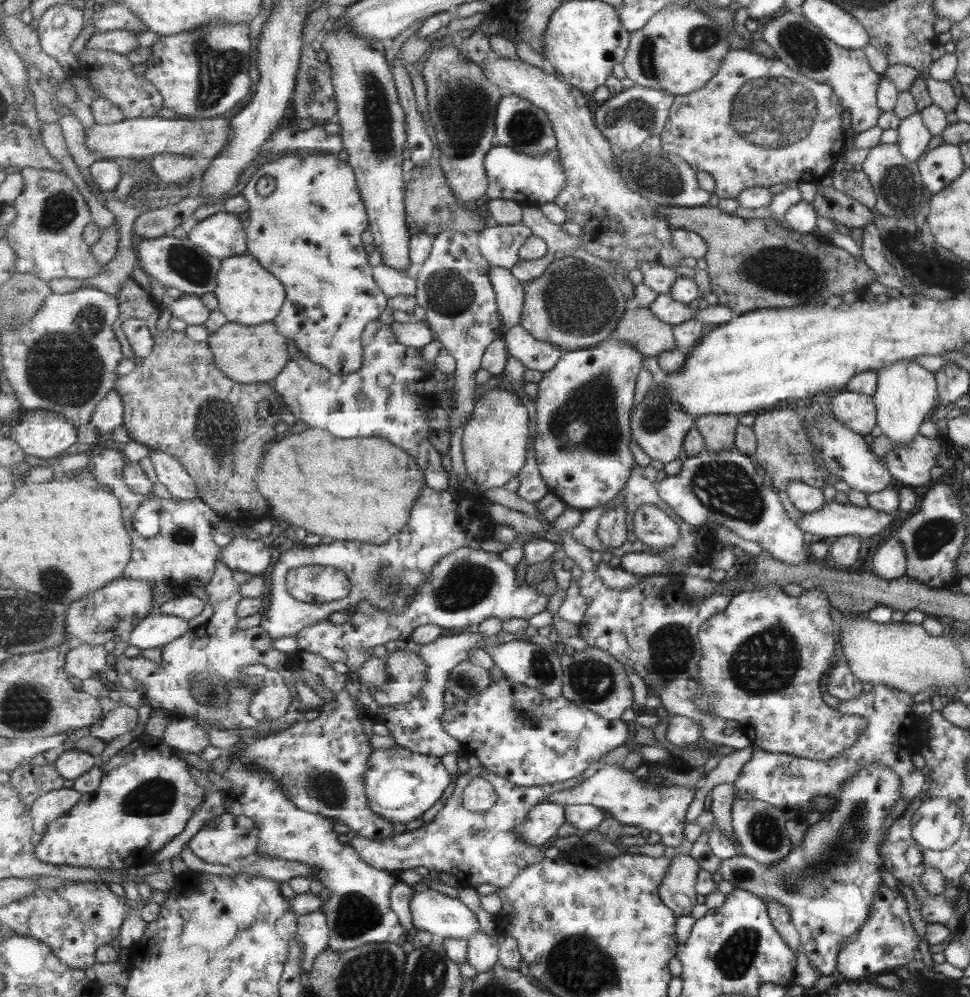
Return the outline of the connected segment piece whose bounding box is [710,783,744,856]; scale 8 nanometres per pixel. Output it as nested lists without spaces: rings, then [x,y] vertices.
[[[723,783],[715,786],[711,792],[712,804],[710,812],[714,816],[713,824],[715,824],[715,829],[720,830],[733,841],[733,844],[736,846],[737,856],[743,856],[743,847],[737,838],[733,826],[732,810],[736,797],[736,791],[734,788],[734,783]]]

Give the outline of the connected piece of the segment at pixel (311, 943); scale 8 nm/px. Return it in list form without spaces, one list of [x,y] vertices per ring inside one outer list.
[[[318,911],[303,916],[298,921],[298,940],[304,951],[303,970],[310,972],[315,957],[330,948],[330,927],[327,916]]]

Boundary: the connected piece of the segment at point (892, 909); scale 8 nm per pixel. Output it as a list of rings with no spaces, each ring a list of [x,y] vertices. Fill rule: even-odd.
[[[881,884],[877,888],[877,893],[874,894],[875,900],[871,902],[870,916],[863,921],[862,928],[857,933],[851,934],[846,941],[839,946],[839,953],[837,956],[838,966],[835,975],[839,979],[856,981],[875,978],[876,976],[897,970],[906,966],[911,960],[919,956],[917,946],[920,943],[918,936],[913,930],[913,926],[909,921],[907,914],[907,904],[903,900],[901,893],[897,889],[891,889]]]

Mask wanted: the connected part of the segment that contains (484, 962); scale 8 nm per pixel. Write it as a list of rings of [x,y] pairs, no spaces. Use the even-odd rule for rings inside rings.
[[[477,932],[469,942],[468,964],[478,973],[491,972],[499,964],[499,940],[495,936]]]

